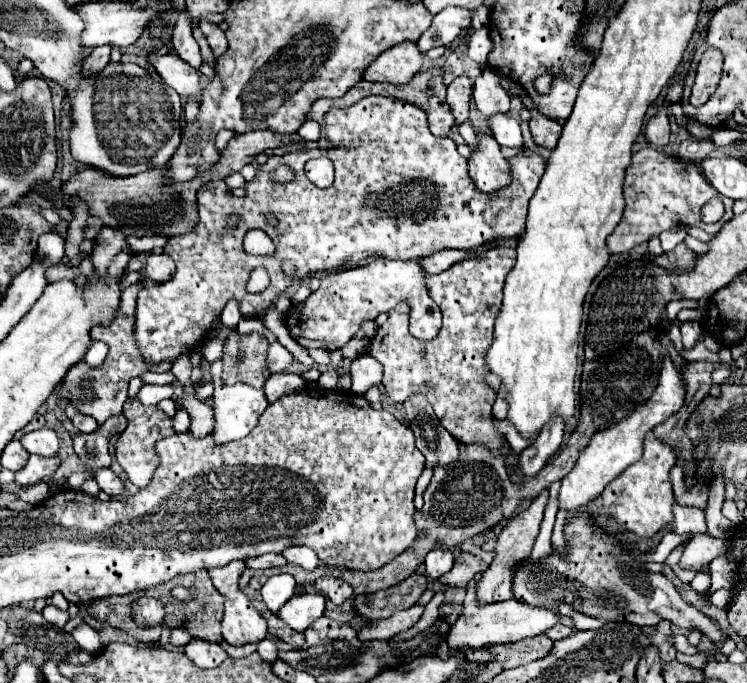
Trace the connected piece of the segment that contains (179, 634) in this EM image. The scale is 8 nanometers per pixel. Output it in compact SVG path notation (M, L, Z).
M176 628L170 634L170 646L174 646L174 648L184 648L190 640L192 640L192 636L182 628Z

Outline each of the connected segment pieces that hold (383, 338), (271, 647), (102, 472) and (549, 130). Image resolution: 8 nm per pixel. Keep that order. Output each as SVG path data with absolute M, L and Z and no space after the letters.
M492 246L486 250L482 258L468 258L464 262L454 264L448 272L436 274L436 276L426 276L426 286L430 288L430 296L436 300L436 304L442 310L442 330L440 334L430 340L428 344L414 338L408 332L408 306L398 304L388 312L388 320L376 330L376 336L370 340L370 350L368 354L374 356L382 368L382 386L388 394L390 400L394 402L404 402L414 394L424 394L428 402L432 404L440 424L452 434L454 440L462 444L484 444L488 450L496 452L506 446L506 438L498 432L494 426L492 418L492 404L496 400L496 392L490 390L484 382L484 374L488 368L484 368L484 356L492 344L492 330L494 330L494 320L500 314L502 306L502 288L506 274L514 268L516 262L516 250L510 246Z
M266 638L264 642L260 642L256 652L260 654L262 660L266 660L266 662L270 662L270 664L276 662L276 658L278 658L278 646L276 646L276 642L270 640L270 638Z
M100 468L100 470L96 470L96 472L94 472L94 480L98 482L100 490L106 492L106 494L110 494L112 498L118 498L118 496L122 494L122 490L124 490L122 480L120 480L110 468Z
M530 110L530 116L532 116L530 118L530 132L534 136L534 142L544 148L554 148L560 138L562 126L556 120L550 120L548 116L540 114L538 110Z

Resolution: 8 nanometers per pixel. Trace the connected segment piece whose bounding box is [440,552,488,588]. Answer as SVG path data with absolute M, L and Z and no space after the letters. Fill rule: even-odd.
M462 554L462 558L458 558L454 562L454 568L450 572L446 572L442 576L442 584L456 584L460 588L466 588L468 582L476 576L476 574L482 574L488 570L488 564L484 560L480 560L478 556L474 554Z

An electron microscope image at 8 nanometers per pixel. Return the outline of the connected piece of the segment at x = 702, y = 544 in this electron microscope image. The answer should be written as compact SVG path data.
M694 534L684 548L680 558L680 568L698 572L702 566L710 564L716 556L724 556L730 548L730 540L714 538L710 534Z

